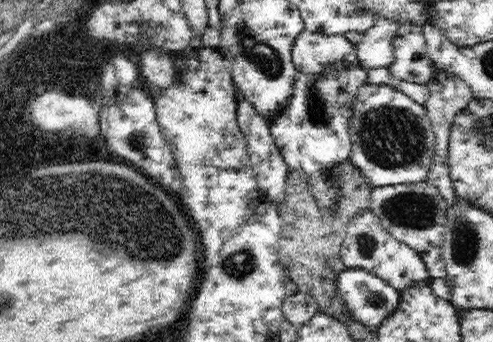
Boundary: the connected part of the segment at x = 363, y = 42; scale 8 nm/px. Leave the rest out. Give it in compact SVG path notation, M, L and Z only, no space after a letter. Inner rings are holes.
M377 18L373 27L368 28L360 35L357 44L357 57L360 68L388 68L394 59L393 38L397 34L399 21L391 18Z

